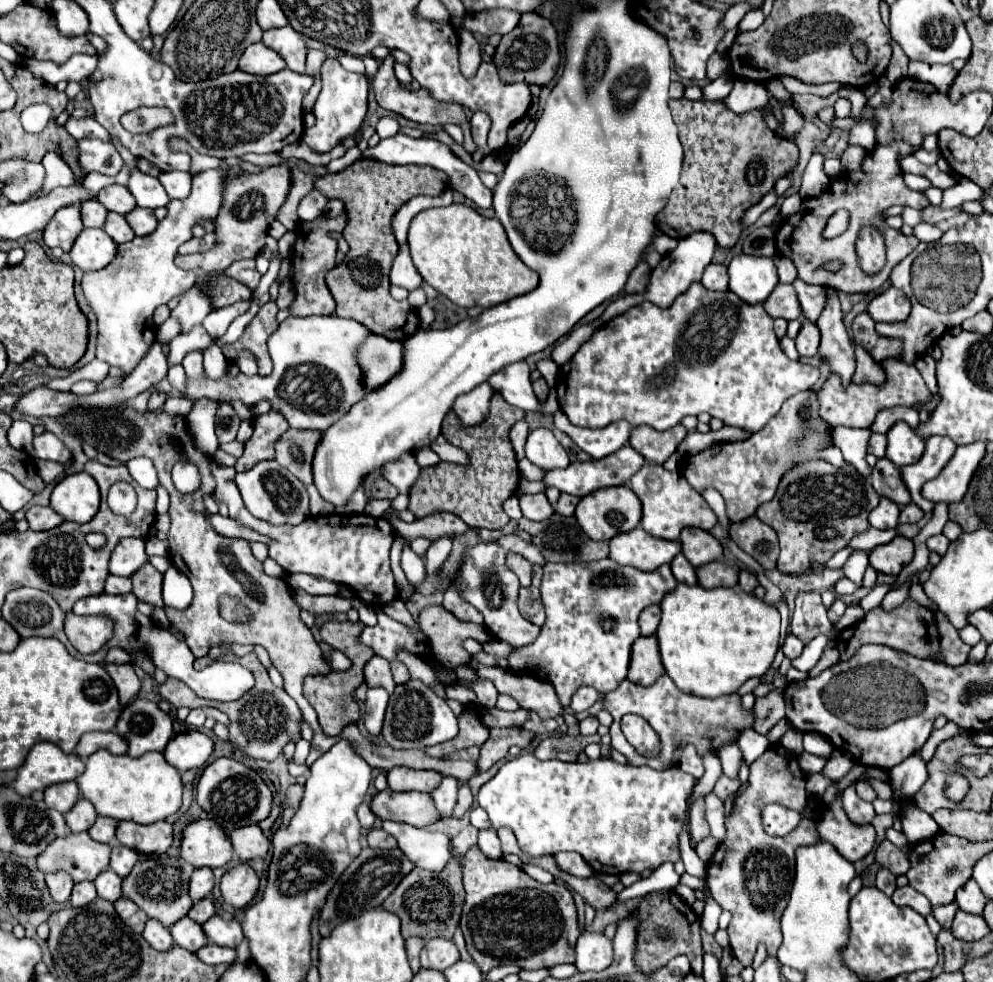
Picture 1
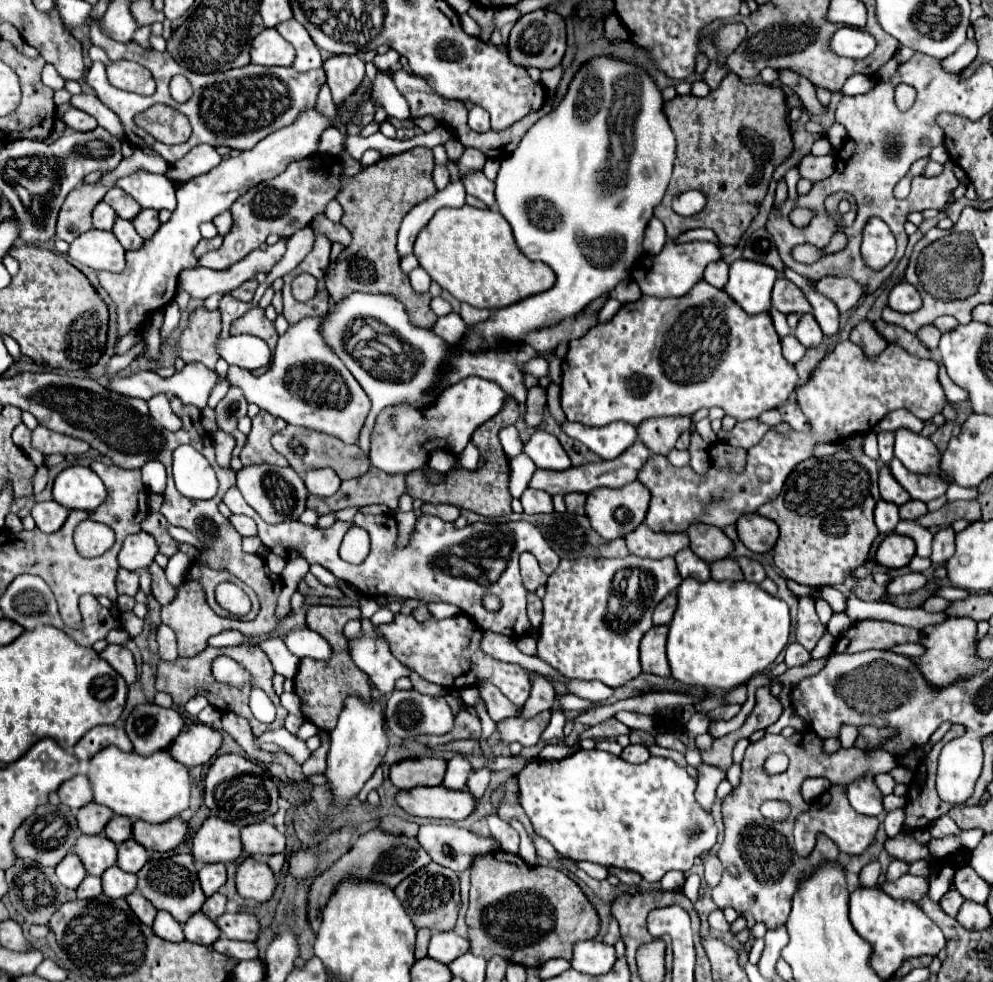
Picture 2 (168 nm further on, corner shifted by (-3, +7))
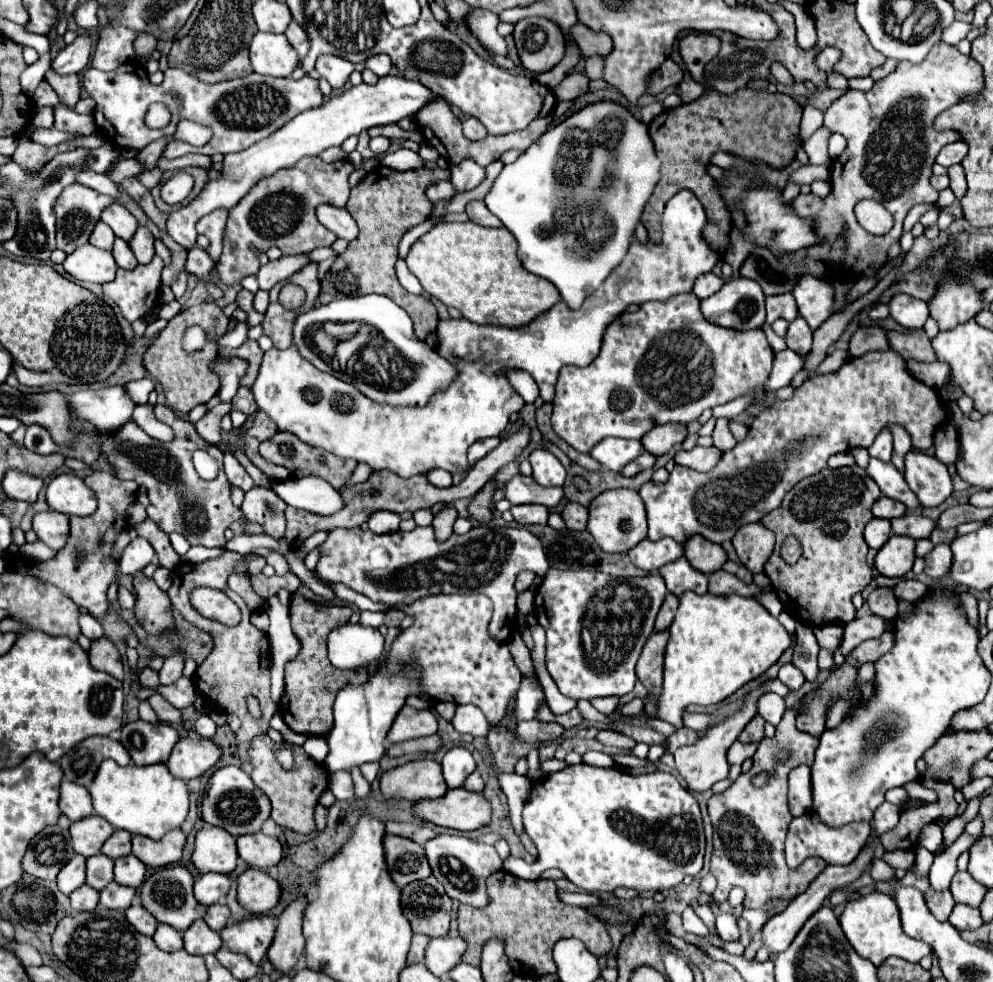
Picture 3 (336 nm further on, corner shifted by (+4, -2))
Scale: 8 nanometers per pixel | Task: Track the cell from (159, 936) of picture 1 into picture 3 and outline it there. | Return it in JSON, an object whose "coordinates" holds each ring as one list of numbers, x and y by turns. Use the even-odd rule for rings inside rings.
{"coordinates":[[159,923,159,925,157,925,157,931,155,931,155,935,153,935,153,941,155,941,155,945,157,945,159,949,169,951,169,953,171,953,171,951,179,951,179,949,183,947,181,933,179,933,177,929,165,925,165,923]]}

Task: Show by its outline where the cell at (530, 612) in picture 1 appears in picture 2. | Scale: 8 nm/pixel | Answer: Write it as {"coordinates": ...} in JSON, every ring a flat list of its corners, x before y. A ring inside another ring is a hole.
{"coordinates":[[528,592,528,620,534,626,534,630,540,628,540,622,542,622,542,600,536,594,532,594,532,592]]}

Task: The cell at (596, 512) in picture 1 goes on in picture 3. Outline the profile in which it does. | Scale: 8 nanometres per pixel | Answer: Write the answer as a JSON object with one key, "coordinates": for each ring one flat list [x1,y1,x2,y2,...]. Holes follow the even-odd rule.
{"coordinates":[[609,489,597,495,589,505,589,521,587,531,593,535,597,545,605,549,605,553,621,553,629,547,637,545,647,537,647,517,645,505,637,491,633,489]]}

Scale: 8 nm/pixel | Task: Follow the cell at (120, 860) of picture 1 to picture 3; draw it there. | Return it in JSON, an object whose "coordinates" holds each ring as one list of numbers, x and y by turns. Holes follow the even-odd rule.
{"coordinates":[[127,855,127,857,115,859,115,881,117,883,139,887,143,879,145,879,145,865,137,857]]}

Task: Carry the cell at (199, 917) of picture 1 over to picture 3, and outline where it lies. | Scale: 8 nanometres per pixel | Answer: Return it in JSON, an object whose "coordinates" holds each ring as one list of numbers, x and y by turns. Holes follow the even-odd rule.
{"coordinates":[[215,903,215,905,209,905,207,911,205,911,205,917,203,921,213,929,213,931,219,931,227,925,227,919,229,919,229,907,223,905,223,903]]}

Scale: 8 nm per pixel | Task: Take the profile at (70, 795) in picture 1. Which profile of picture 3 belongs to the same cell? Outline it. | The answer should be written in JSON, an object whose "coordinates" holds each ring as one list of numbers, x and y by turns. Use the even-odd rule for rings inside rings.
{"coordinates":[[63,781,61,783,61,799,59,799,59,809,61,813,65,813,71,821,79,821,81,817,87,817,93,813,93,805,91,805,91,795,85,787,71,783,71,781]]}

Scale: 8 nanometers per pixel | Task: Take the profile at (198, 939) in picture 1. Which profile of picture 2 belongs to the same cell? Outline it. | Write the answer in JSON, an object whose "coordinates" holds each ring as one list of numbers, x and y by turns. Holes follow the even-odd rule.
{"coordinates":[[196,912,196,916,192,916,184,924,184,934,190,942,202,944,202,946,212,946,220,938,220,928,216,926,216,922,208,920,208,916,204,916,204,912]]}

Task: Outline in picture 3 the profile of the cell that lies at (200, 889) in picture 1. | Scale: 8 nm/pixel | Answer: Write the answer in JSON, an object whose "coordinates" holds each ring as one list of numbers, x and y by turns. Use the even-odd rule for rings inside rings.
{"coordinates":[[205,873,195,881,195,899,201,905,221,903,229,891,229,877,223,873]]}

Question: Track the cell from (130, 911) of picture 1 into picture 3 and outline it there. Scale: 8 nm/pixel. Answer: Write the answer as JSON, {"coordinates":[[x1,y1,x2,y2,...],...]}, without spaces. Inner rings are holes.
{"coordinates":[[135,901,135,903,125,911,125,917,127,917,127,921,129,921,139,933,149,935,149,937,155,933,157,919,155,919,139,901]]}

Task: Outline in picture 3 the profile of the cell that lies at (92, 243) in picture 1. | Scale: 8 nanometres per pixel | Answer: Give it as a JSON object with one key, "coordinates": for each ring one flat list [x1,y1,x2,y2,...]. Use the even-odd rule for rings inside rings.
{"coordinates":[[87,243,75,249,71,255,67,255,67,259,63,261,63,269,79,281,107,283,113,281,117,265,111,251,97,249,91,243]]}

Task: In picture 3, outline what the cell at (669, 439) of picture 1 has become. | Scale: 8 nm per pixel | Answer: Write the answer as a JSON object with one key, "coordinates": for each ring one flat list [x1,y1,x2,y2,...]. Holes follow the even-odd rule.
{"coordinates":[[657,425,657,429,651,429,643,439,643,449,653,453,655,457,665,455,671,447,679,445,687,437,687,427,685,425]]}

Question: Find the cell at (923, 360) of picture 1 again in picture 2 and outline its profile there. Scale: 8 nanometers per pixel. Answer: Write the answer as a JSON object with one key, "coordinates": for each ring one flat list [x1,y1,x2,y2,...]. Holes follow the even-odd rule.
{"coordinates":[[940,376,940,382,942,382,942,386,944,386,944,392,946,392,946,398,950,400,950,402,962,402,962,400,968,400,968,392,964,390,964,388,960,388,960,386,956,386,948,376]]}

